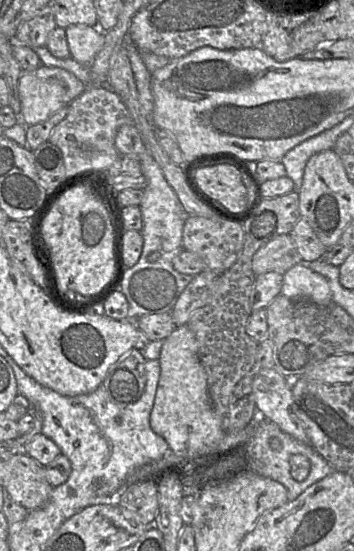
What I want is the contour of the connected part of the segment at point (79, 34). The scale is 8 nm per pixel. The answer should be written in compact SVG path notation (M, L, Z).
M82 24L64 30L70 58L82 65L90 65L105 43L105 33L98 27Z

